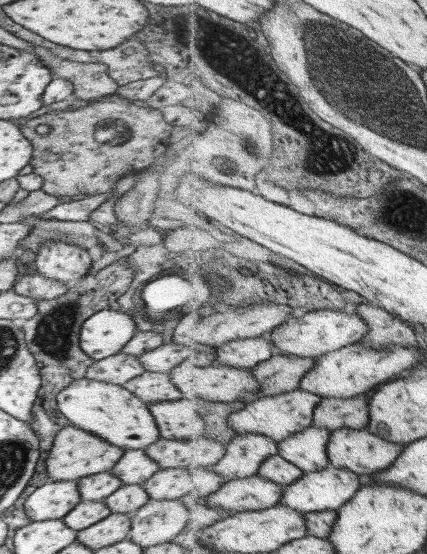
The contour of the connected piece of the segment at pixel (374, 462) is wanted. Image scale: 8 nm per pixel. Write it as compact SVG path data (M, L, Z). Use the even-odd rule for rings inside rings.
M344 427L331 431L331 437L327 446L328 458L333 466L342 470L352 470L360 477L364 475L374 475L380 471L390 470L398 456L404 452L404 446L372 433L368 428L354 429Z

